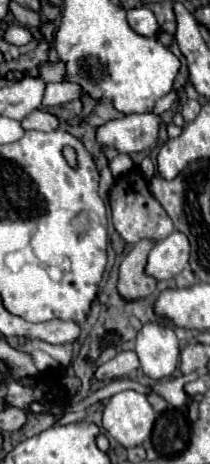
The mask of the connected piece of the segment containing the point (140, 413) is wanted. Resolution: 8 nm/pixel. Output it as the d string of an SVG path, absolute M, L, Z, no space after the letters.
M124 390L104 404L102 428L118 444L130 448L150 439L156 418L146 394Z

